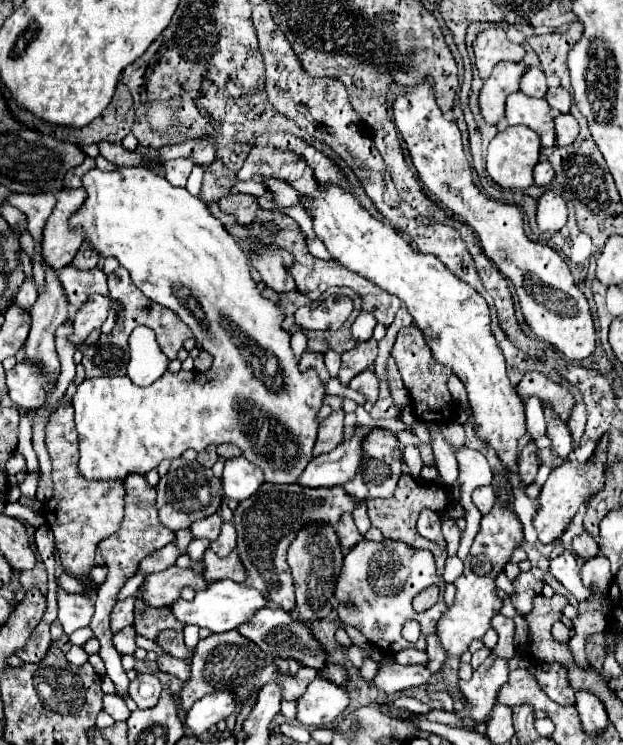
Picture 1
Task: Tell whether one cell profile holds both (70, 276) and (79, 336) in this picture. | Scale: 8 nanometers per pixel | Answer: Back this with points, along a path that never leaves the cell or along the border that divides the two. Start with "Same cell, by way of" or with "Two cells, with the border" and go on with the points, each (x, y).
Two cells, with the border (75, 309), (83, 307), (83, 304), (86, 304), (87, 300), (90, 299), (90, 295), (106, 295), (107, 297), (110, 296)

